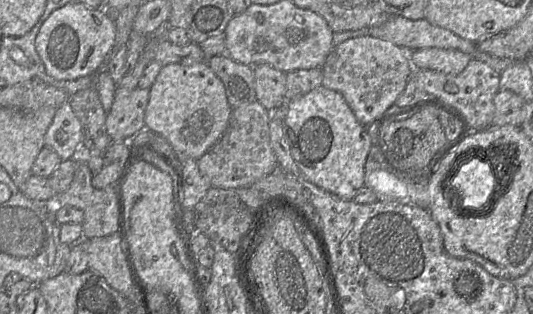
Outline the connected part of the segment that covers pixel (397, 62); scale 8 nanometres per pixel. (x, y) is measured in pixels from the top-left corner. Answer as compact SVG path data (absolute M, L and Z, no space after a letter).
M359 36L333 47L323 67L322 85L343 95L357 120L367 127L386 112L405 89L413 74L409 52L372 36Z

